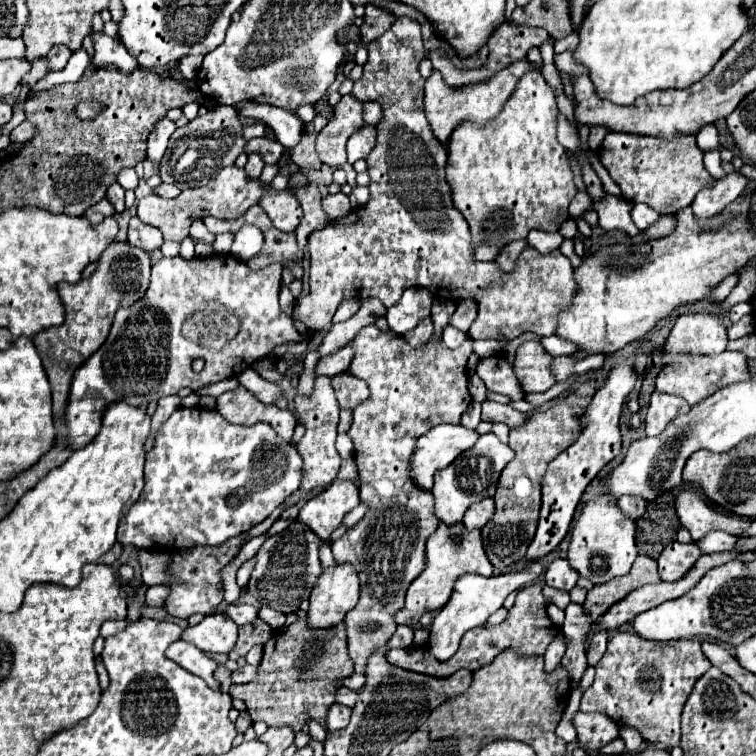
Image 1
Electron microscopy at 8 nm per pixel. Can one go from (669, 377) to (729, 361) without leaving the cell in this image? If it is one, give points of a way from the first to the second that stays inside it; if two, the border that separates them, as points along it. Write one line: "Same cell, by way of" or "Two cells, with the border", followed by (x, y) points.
Same cell, by way of (698, 372)

